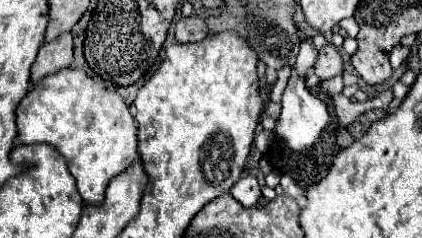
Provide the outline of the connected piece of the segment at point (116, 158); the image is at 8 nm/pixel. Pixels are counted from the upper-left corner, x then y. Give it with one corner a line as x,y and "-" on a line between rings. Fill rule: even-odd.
63,68
35,84
17,106
17,142
47,142
67,160
87,204
101,204
109,180
137,158
137,122
123,98
81,68

